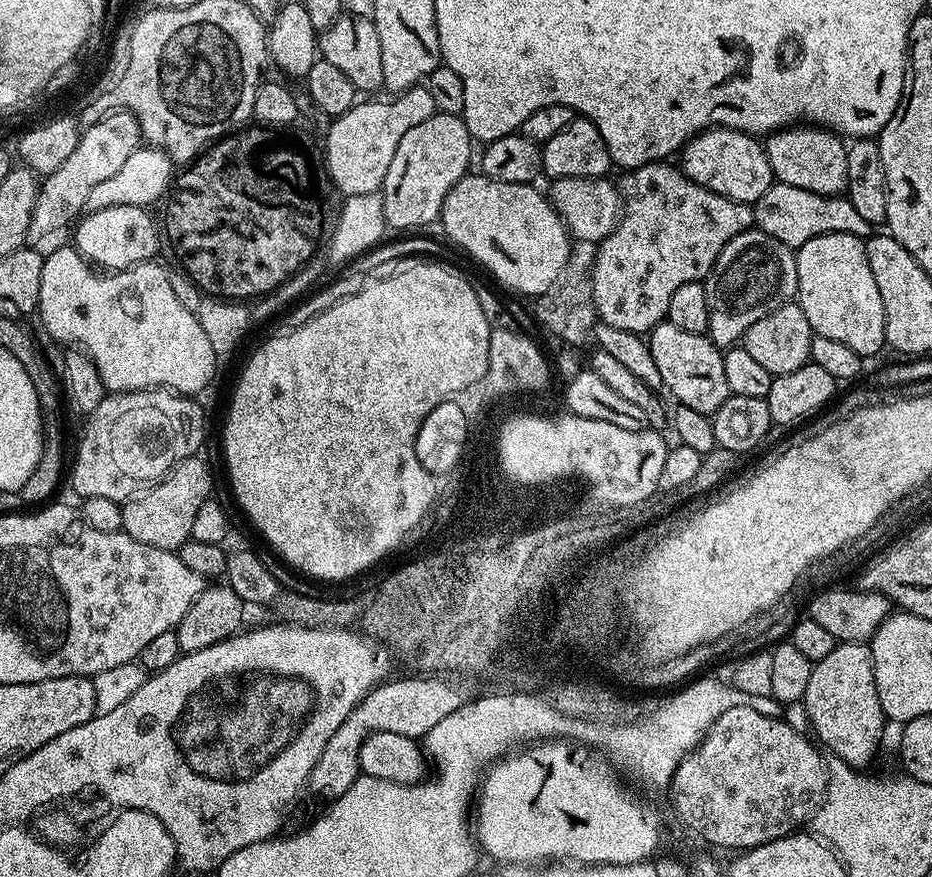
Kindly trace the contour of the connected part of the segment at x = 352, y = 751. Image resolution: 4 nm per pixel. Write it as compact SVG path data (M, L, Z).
M436 674L408 675L410 676L405 680L392 678L379 684L354 708L350 718L346 718L346 722L338 726L330 742L326 742L326 750L322 750L318 762L314 762L314 770L306 785L309 793L320 792L324 802L342 798L342 794L346 794L346 790L350 790L352 783L361 775L358 750L366 737L375 732L389 732L422 738L427 732L434 730L434 726L438 726L442 718L454 714L454 710L467 704L473 695L472 688L468 685L471 683L459 684L460 680L456 678L441 678Z

